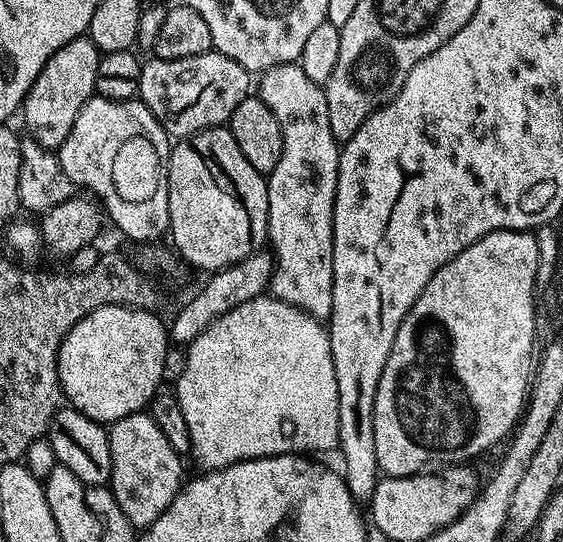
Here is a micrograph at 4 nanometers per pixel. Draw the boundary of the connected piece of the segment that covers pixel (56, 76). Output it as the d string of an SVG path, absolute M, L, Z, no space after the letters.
M88 37L72 39L63 49L56 51L43 65L39 77L31 85L23 104L25 127L29 130L28 138L48 151L56 152L67 141L75 117L83 109L88 99L95 95L95 77L99 69L102 52Z

